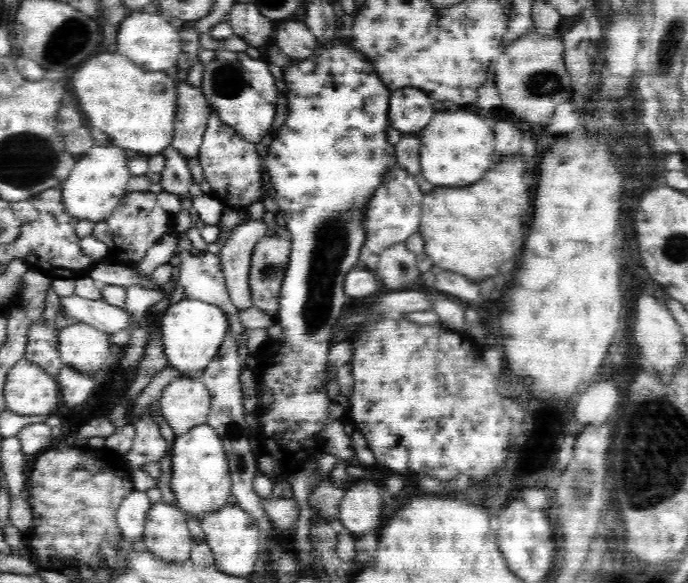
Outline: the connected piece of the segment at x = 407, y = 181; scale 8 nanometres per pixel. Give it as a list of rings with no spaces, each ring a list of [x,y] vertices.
[[[399,163],[394,164],[386,174],[382,184],[372,194],[366,214],[364,214],[364,229],[366,242],[364,246],[371,254],[380,255],[385,248],[396,243],[404,243],[411,234],[419,232],[422,214],[422,199],[424,193],[418,187],[416,178],[412,178]]]

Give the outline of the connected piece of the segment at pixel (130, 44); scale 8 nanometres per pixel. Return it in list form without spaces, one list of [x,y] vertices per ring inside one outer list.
[[[134,12],[127,16],[118,30],[118,53],[142,67],[144,70],[165,71],[170,66],[178,66],[178,58],[182,52],[182,41],[179,30],[165,20],[165,15]]]

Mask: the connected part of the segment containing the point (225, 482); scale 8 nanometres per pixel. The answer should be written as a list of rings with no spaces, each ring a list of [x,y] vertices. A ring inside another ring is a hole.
[[[208,423],[194,426],[186,434],[178,435],[172,447],[171,489],[176,495],[177,508],[201,519],[209,512],[226,506],[231,496],[231,474],[221,439]]]

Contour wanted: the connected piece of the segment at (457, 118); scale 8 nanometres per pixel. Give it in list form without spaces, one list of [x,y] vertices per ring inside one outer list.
[[[460,110],[460,112],[438,112],[438,114],[433,114],[432,120],[430,120],[430,124],[427,124],[420,134],[415,134],[419,137],[420,142],[422,142],[422,146],[420,146],[420,164],[422,164],[422,176],[428,180],[428,182],[432,182],[434,186],[470,186],[474,183],[478,182],[478,180],[482,180],[484,178],[484,172],[492,166],[492,162],[494,162],[494,132],[492,132],[492,128],[490,128],[490,124],[484,120],[484,116],[478,116],[478,114],[474,114],[474,112],[466,112],[466,110]]]

